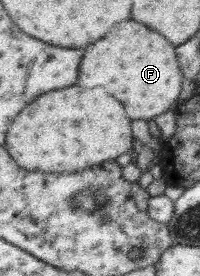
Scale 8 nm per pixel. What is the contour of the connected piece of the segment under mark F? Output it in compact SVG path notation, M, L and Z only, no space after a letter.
M127 20L115 24L109 30L109 36L103 36L87 48L81 62L81 76L77 86L105 86L109 94L117 96L117 100L125 104L129 118L148 121L171 109L171 104L177 102L183 90L183 81L175 46L145 24Z

